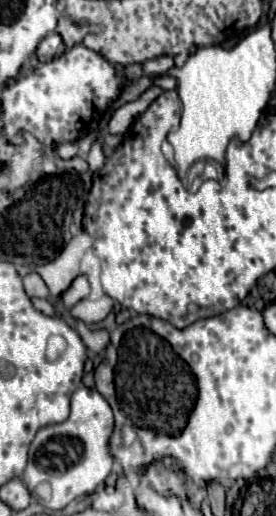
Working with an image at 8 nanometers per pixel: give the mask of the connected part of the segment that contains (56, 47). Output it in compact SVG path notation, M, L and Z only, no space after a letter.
M51 33L51 35L47 35L47 37L39 43L35 55L37 55L39 61L51 61L51 59L55 59L57 55L61 55L63 51L65 51L65 45L63 45L61 37L55 35L55 33Z

